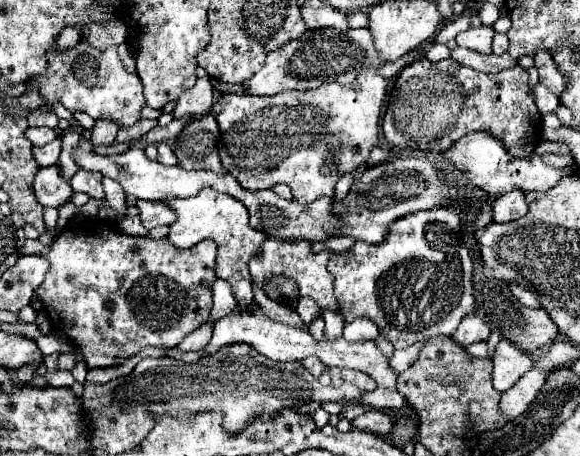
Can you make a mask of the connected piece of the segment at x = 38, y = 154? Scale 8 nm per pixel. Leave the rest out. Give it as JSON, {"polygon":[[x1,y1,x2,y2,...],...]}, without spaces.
{"polygon":[[57,137,55,141,51,141,51,143,43,145,43,147,33,149,33,157,39,163,39,167,55,165,57,159,59,159,59,153,61,153,61,137]]}

